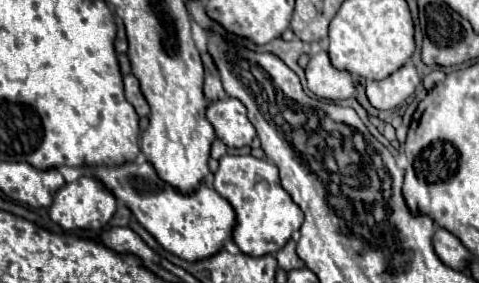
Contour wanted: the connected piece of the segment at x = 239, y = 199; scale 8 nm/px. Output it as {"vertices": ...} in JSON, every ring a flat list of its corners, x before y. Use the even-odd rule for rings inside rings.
{"vertices":[[224,155,220,159,218,171,214,173,214,189,236,211,236,227,232,239,246,255,260,257,280,251,292,233,302,225,302,209,280,185,278,167,266,159,256,159,252,155]]}

